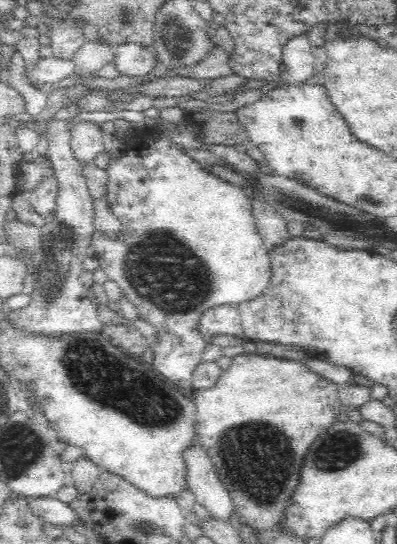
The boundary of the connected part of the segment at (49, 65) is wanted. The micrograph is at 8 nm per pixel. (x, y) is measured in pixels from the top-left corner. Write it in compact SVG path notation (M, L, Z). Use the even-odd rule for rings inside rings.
M54 55L40 56L33 64L24 67L23 76L30 85L40 87L40 85L54 85L66 79L74 70L75 65L71 59L60 59Z

